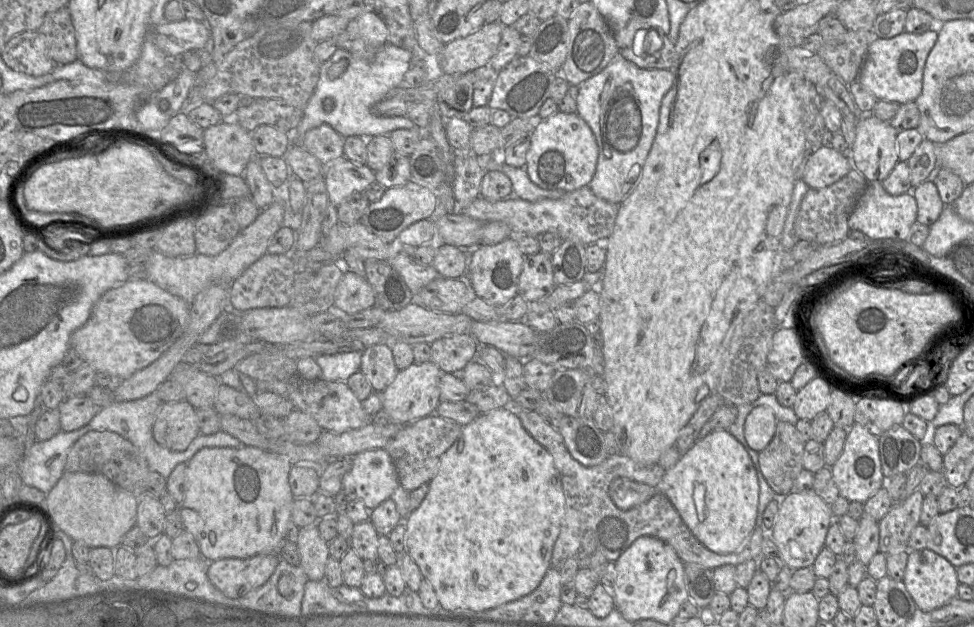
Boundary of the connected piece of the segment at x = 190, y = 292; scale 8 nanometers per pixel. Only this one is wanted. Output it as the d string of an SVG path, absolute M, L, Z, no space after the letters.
M272 202L260 210L255 221L242 229L223 252L215 256L196 252L190 256L169 257L155 249L145 263L148 279L190 304L208 285L215 282L233 282L252 263L267 253L270 240L283 226L284 211L283 205Z

